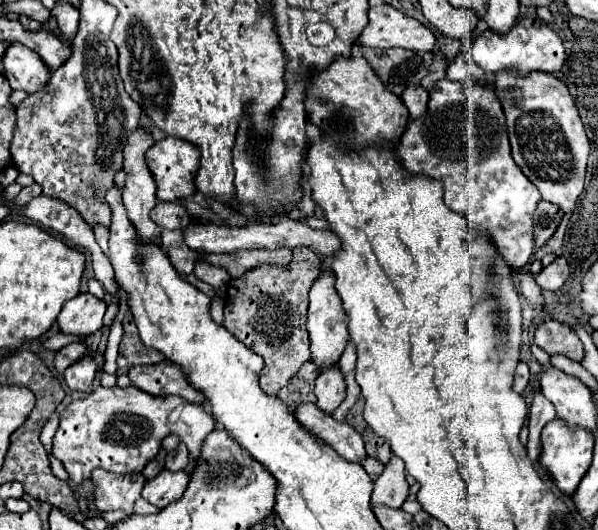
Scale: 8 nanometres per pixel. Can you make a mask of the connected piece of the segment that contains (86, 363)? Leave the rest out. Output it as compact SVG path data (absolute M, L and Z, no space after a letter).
M91 357L81 359L79 363L75 363L73 367L69 367L63 377L65 383L71 391L83 391L83 393L91 393L93 391L93 381L95 381L95 361Z

